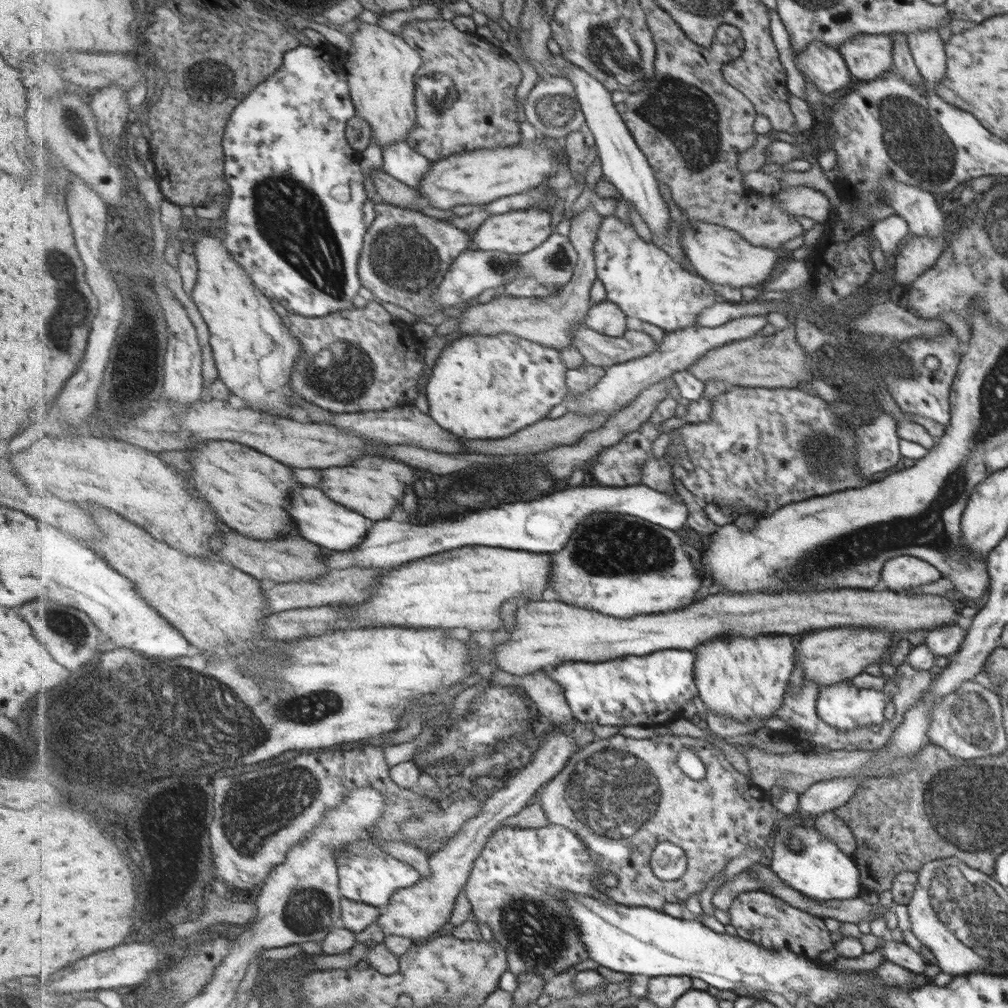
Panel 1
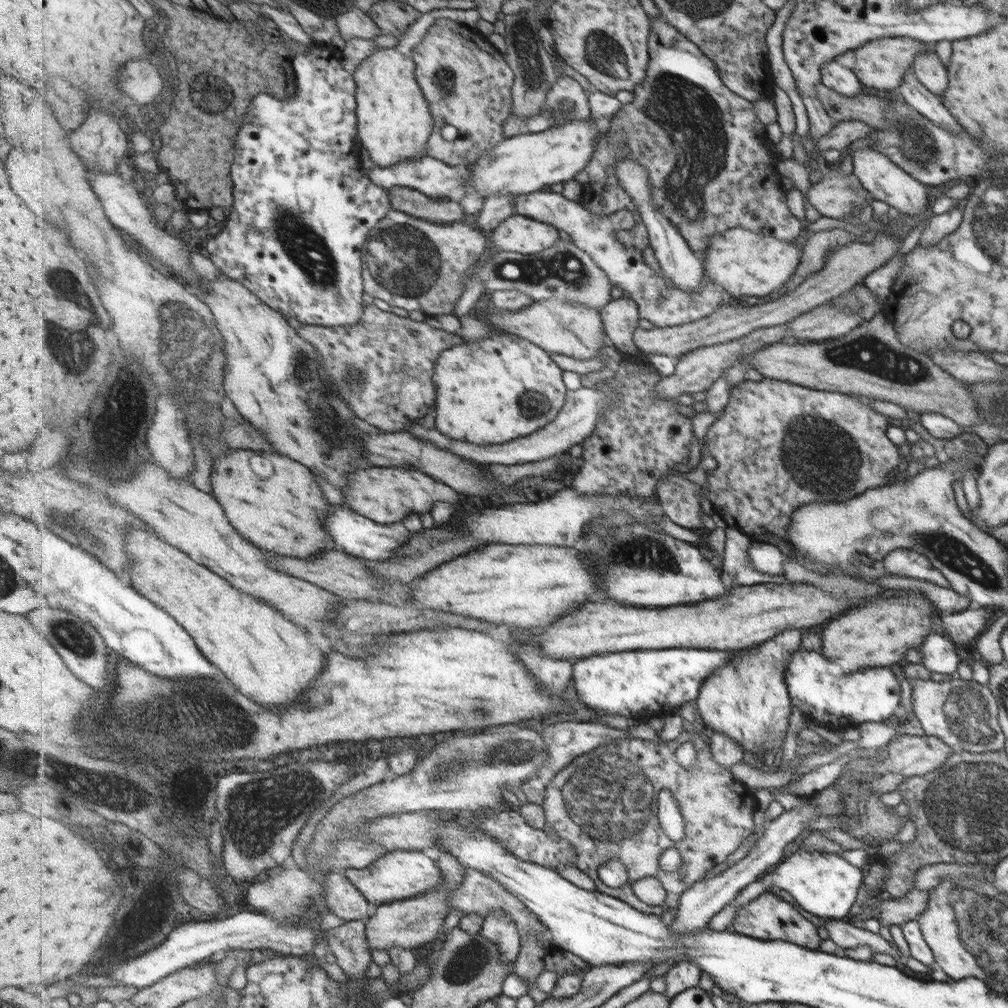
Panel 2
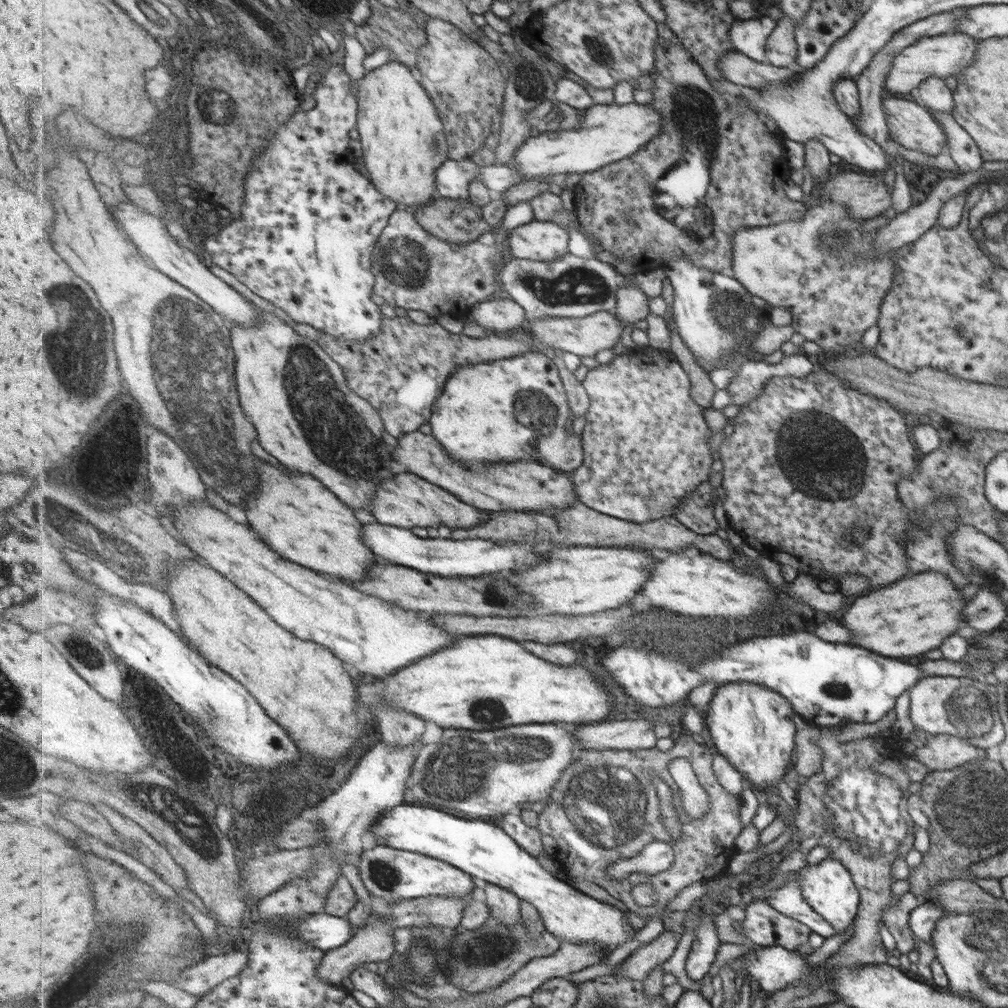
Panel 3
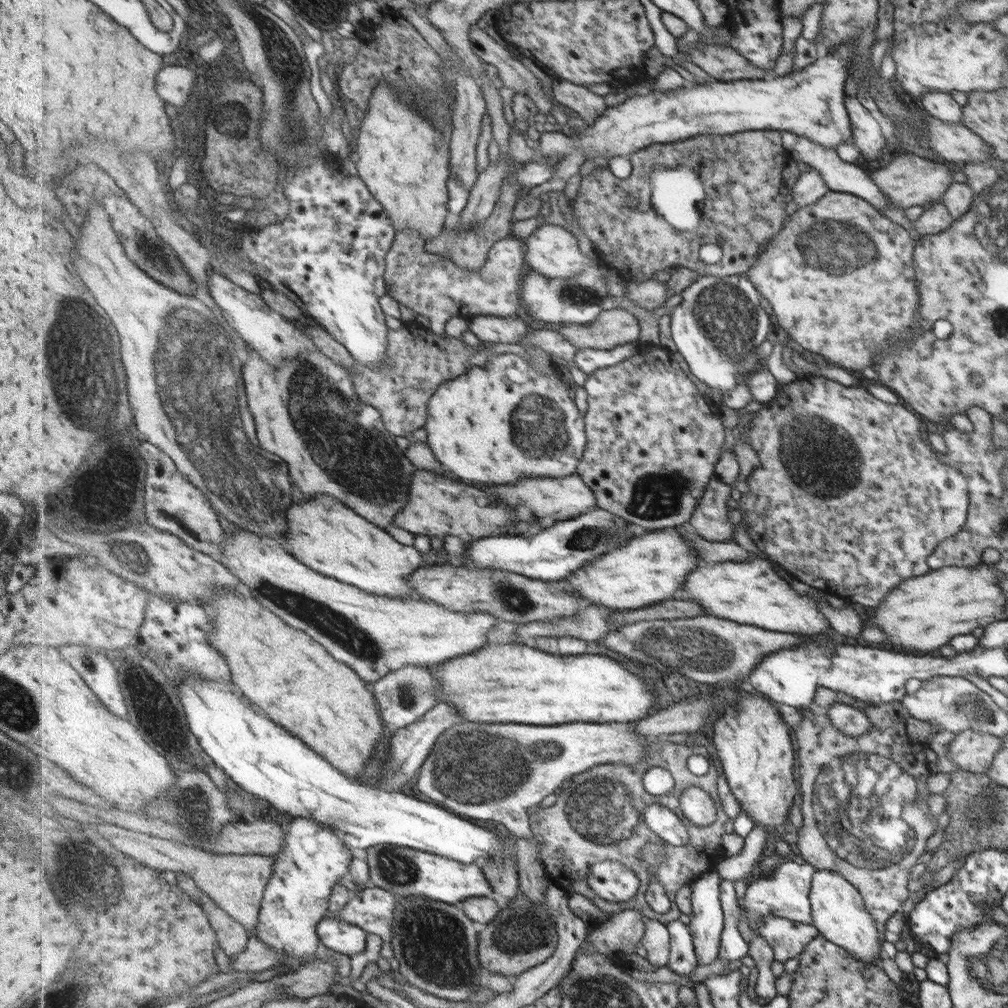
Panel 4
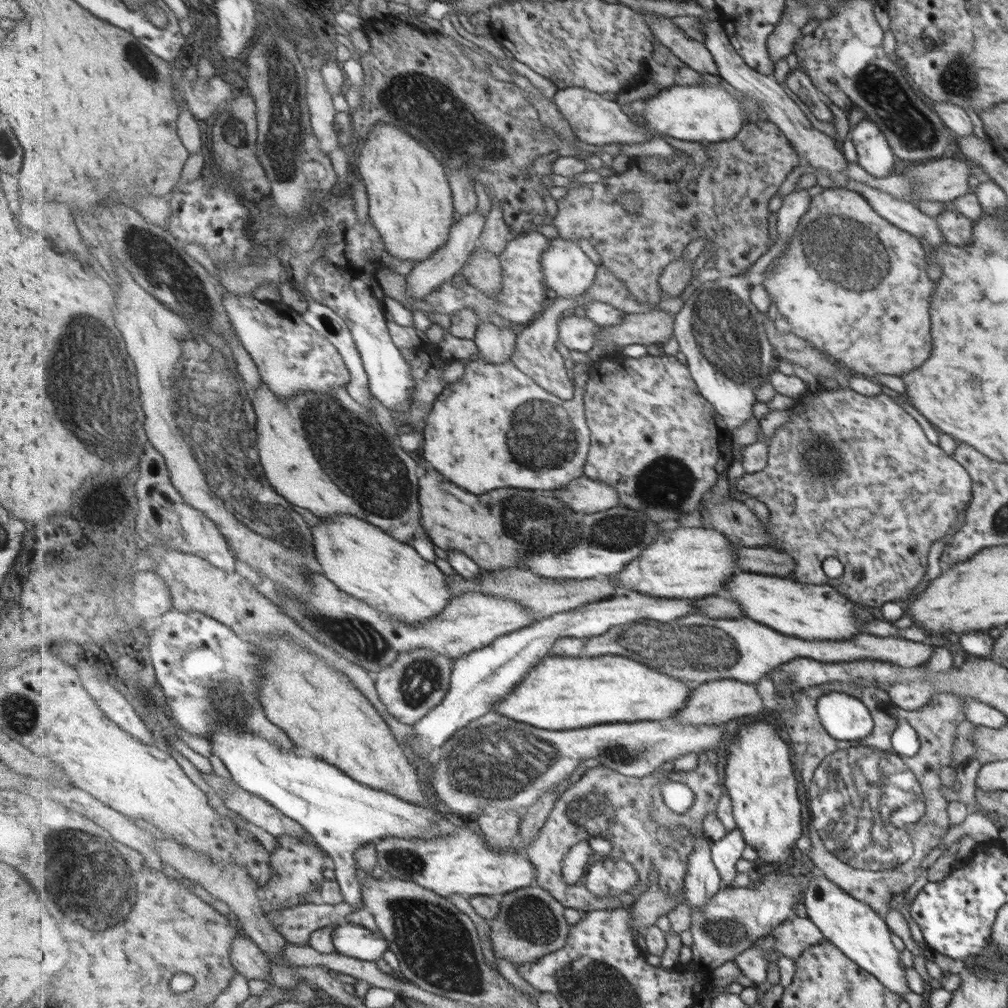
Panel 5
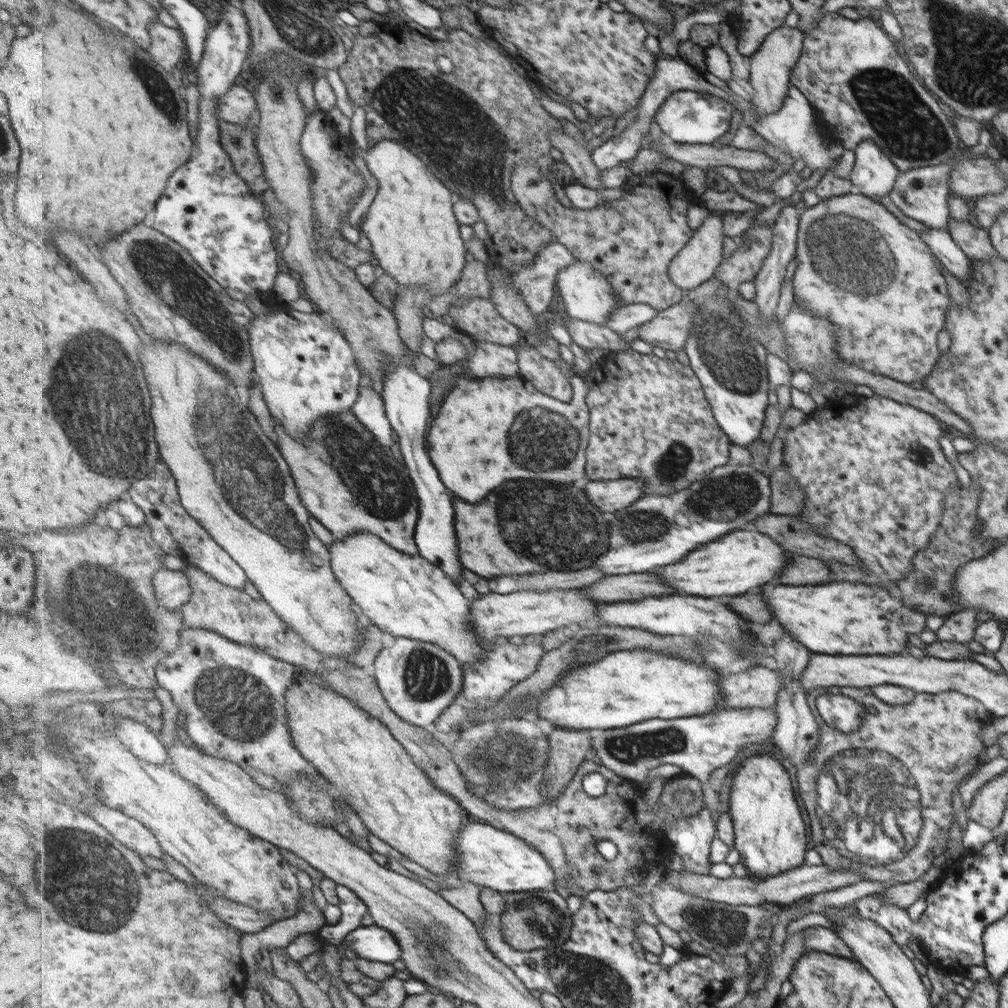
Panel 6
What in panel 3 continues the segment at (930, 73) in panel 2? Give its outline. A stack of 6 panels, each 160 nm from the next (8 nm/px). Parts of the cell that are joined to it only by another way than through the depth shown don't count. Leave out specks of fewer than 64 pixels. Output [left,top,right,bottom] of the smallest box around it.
[915,76,953,114]

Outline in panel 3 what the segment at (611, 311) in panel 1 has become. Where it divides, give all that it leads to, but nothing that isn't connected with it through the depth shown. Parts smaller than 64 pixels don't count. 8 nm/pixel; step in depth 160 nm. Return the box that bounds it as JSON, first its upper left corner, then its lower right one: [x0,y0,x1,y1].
[613,275,649,324]

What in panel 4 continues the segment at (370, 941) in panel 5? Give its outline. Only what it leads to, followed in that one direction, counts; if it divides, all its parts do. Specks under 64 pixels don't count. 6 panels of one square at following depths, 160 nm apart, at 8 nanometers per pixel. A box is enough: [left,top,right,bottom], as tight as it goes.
[317,917,368,956]

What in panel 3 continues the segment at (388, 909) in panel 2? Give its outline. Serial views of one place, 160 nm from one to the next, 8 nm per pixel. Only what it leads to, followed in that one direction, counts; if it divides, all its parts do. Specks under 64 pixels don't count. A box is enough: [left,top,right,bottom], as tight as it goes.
[318,919,395,985]

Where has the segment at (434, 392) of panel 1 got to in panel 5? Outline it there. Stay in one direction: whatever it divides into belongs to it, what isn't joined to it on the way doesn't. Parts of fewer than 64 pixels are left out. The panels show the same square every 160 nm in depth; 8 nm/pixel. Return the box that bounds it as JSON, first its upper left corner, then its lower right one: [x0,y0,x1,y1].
[422,357,592,494]

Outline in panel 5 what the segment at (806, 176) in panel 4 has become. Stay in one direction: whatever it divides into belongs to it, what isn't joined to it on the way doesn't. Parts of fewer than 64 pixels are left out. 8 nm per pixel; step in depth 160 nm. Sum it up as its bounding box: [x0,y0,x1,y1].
[775,189,810,248]

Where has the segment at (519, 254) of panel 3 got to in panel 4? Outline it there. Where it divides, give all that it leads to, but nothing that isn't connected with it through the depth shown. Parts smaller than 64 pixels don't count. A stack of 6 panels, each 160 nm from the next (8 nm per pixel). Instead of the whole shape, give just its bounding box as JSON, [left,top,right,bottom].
[526,224,595,278]

